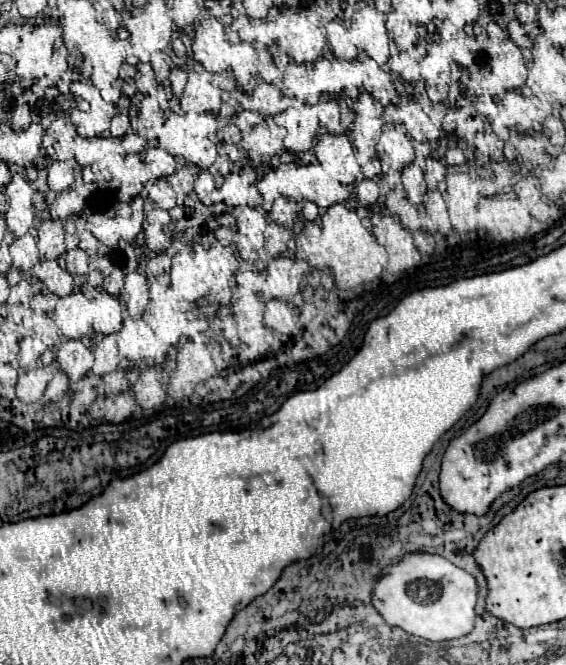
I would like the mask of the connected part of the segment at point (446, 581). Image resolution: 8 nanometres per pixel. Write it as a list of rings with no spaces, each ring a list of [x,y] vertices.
[[[410,553],[400,563],[386,567],[372,595],[374,607],[388,625],[396,625],[428,641],[448,641],[468,635],[474,629],[476,599],[476,579],[448,559],[430,553]]]

